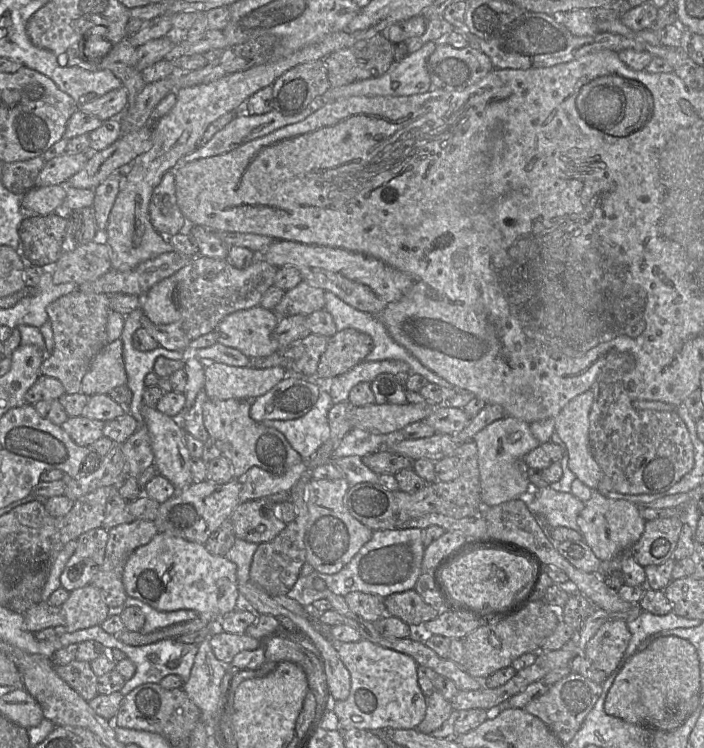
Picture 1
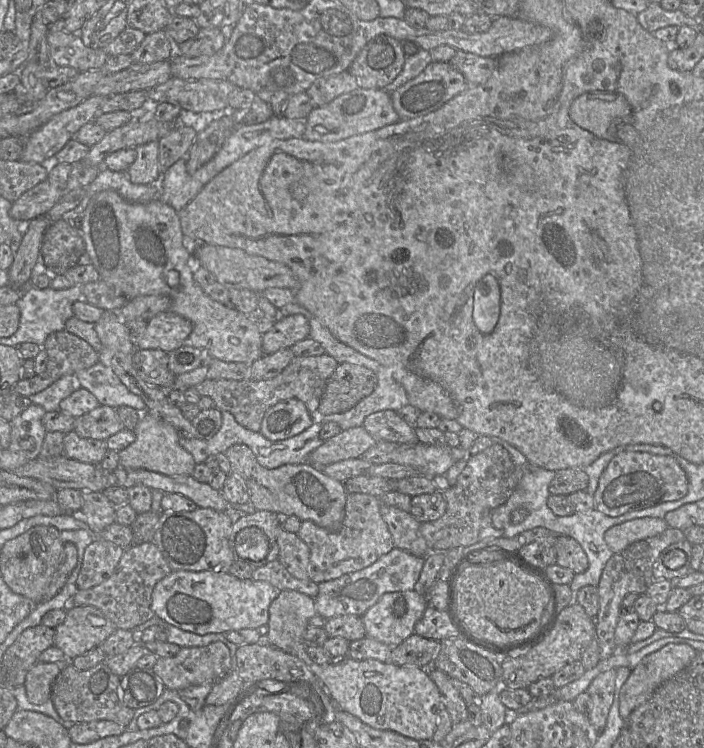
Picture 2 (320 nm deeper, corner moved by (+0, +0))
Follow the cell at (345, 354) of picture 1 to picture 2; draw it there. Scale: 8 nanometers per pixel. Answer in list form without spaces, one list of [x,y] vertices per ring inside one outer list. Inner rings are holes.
[[[338,364],[326,383],[318,417],[350,410],[375,390],[377,381],[377,375],[364,366]]]

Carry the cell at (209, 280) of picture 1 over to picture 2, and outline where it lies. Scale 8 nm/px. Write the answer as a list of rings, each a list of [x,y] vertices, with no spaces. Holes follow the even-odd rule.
[[[171,310],[161,312],[147,321],[143,333],[136,337],[136,349],[159,349],[167,353],[184,345],[192,324]]]

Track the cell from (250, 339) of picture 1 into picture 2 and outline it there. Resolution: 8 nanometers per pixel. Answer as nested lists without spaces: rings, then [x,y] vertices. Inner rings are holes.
[[[114,190],[96,194],[83,212],[82,232],[86,247],[86,261],[97,270],[100,279],[126,299],[138,296],[162,295],[170,298],[170,310],[192,324],[192,331],[184,345],[205,349],[212,358],[224,362],[244,363],[251,366],[262,355],[262,336],[255,316],[248,316],[230,304],[213,300],[203,292],[193,277],[194,255],[181,230],[179,213],[162,200],[131,203]]]

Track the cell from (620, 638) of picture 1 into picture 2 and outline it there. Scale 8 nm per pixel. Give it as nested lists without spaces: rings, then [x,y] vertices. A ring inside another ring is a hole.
[[[610,669],[597,675],[587,689],[592,700],[592,710],[588,717],[592,726],[602,732],[607,724],[614,701],[617,669]]]

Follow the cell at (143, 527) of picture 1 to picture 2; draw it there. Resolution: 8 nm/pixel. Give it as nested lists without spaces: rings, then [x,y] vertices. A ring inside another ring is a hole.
[[[146,542],[131,545],[124,553],[109,579],[87,590],[78,590],[70,605],[94,606],[101,610],[118,629],[133,630],[154,617],[151,609],[152,593],[155,585],[172,570],[154,544]]]

